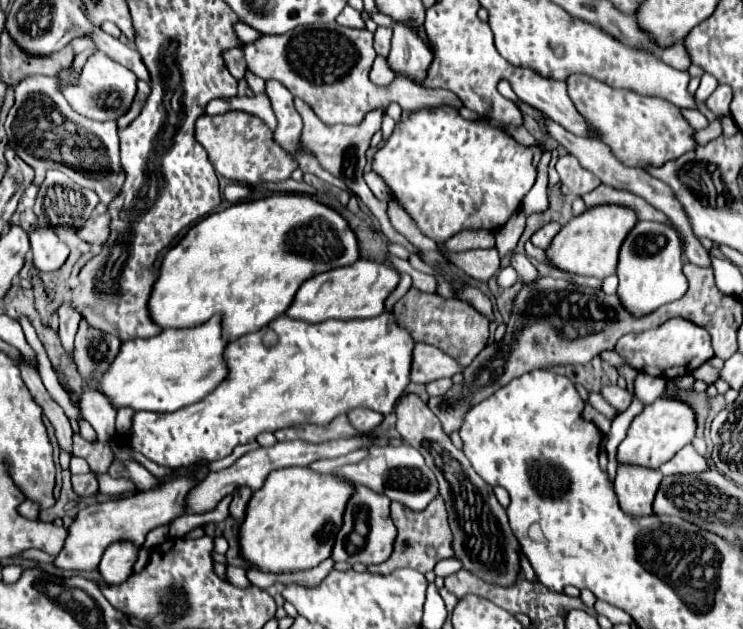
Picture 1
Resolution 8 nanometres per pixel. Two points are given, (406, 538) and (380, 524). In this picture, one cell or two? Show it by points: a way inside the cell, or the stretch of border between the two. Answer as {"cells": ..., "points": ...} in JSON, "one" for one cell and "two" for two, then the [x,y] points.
{"cells":"two","points":[[368,566],[384,563],[393,552],[398,531],[390,514],[390,504],[392,502]]}

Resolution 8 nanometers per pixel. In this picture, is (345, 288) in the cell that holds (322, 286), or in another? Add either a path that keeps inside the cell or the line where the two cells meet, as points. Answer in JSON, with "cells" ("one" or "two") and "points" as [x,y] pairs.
{"cells":"one","points":[[334,296]]}

